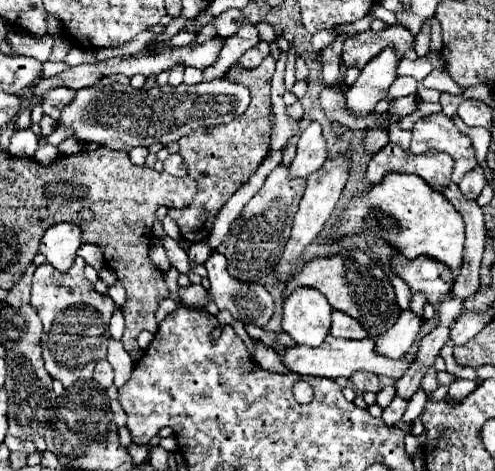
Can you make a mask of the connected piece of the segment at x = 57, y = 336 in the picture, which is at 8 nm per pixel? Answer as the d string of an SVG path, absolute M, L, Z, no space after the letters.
M76 257L74 265L66 273L56 271L50 263L40 265L32 279L30 305L36 309L44 325L40 347L46 371L52 379L58 379L64 387L70 387L76 381L92 379L96 363L104 359L108 351L108 325L116 303L110 295L100 295L86 279L84 259Z

